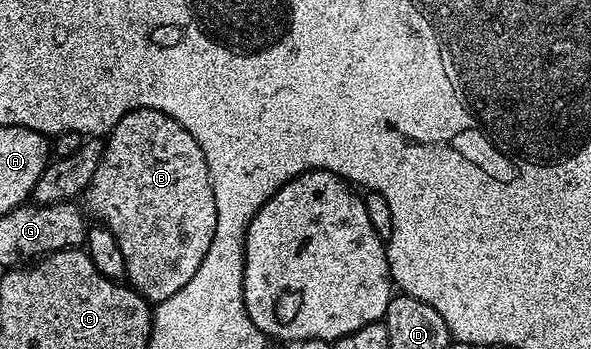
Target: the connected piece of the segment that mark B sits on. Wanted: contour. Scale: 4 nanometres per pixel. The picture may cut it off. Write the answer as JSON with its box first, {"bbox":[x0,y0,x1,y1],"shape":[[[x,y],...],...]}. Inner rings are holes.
{"bbox":[85,109,217,303],"shape":[[[135,109],[123,116],[121,123],[106,134],[103,158],[97,171],[93,171],[93,179],[85,194],[86,201],[86,212],[92,218],[95,216],[98,224],[113,231],[117,247],[121,247],[125,255],[126,280],[149,303],[177,295],[177,291],[197,275],[197,267],[201,267],[201,259],[205,259],[205,251],[209,251],[209,243],[213,243],[217,207],[205,155],[201,155],[197,139],[193,139],[181,123],[156,109]]]}

